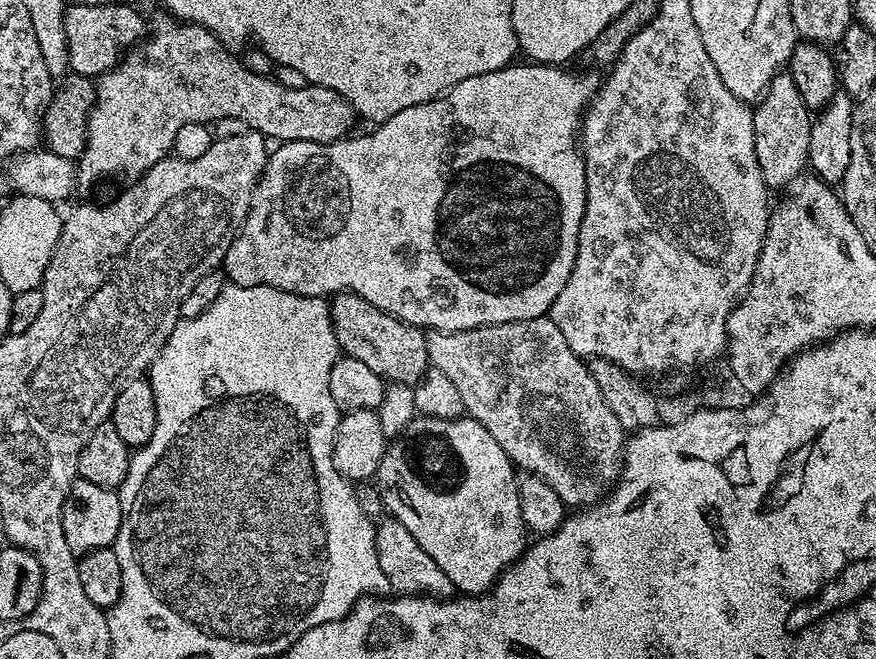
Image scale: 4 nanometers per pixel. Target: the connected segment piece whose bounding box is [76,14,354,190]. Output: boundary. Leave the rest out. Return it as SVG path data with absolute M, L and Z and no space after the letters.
M160 14L153 24L151 21L143 48L144 52L127 53L115 68L95 81L96 102L88 115L88 144L78 161L77 189L88 188L92 180L104 180L107 176L117 176L123 182L141 179L172 152L178 130L187 124L211 125L212 120L241 120L244 123L241 125L276 142L309 140L323 144L343 140L353 131L354 113L342 94L317 84L301 88L282 86L271 75L246 70L240 59L235 55L232 57L226 45L200 24L178 20L171 14Z

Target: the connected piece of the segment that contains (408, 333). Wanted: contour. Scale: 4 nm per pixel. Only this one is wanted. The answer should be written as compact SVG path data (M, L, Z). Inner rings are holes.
M353 292L331 297L330 311L341 353L358 358L358 362L370 366L370 370L383 376L385 381L414 386L428 371L428 338L421 329L403 324L398 318L378 310L378 306L370 306L370 302Z

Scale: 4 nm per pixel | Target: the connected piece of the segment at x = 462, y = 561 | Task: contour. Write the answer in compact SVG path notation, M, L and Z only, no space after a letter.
M417 414L401 430L400 435L385 447L384 457L374 477L381 498L384 500L387 515L391 519L402 522L402 526L406 526L406 530L410 530L410 535L417 540L418 546L422 546L422 550L426 550L426 554L430 554L430 558L434 558L434 562L438 562L439 568L442 569L442 574L446 574L446 578L450 578L453 589L457 593L466 596L480 596L482 593L487 592L500 577L501 572L524 553L526 529L522 522L522 510L518 510L517 479L517 469L514 467L512 459L506 454L506 450L502 450L502 446L498 442L494 442L494 437L490 434L490 430L486 430L486 426L482 426L467 414L460 416L456 420L430 418L429 416Z

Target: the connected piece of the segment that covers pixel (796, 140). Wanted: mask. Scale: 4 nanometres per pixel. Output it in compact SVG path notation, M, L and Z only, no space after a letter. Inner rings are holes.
M781 74L772 79L769 91L755 105L752 113L754 122L755 153L764 184L769 189L783 189L801 175L807 167L810 144L810 130L813 117L811 111L798 94L792 76Z

